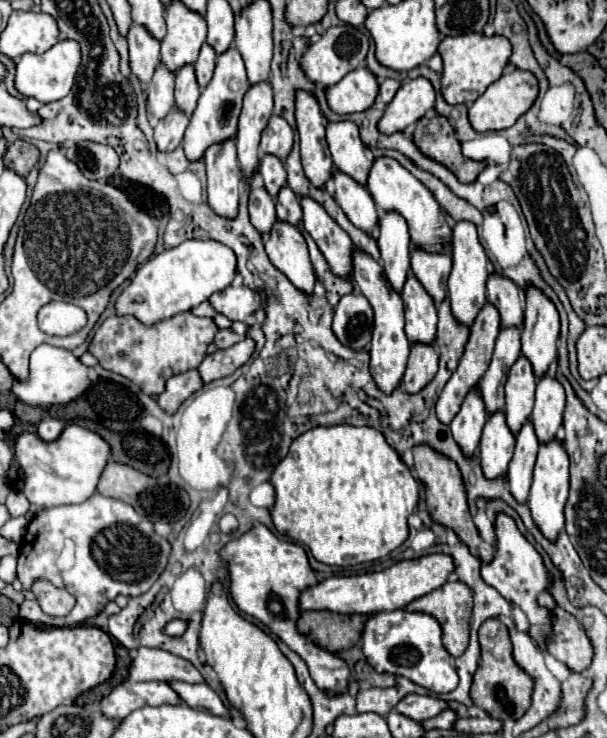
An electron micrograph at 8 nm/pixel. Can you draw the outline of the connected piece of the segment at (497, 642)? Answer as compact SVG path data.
M496 618L486 620L478 630L478 642L480 664L472 680L472 702L492 718L518 720L530 706L532 680L524 670L518 668L518 664L512 658L512 642L506 626Z

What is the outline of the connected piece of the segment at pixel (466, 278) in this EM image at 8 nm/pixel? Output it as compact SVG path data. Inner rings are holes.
M456 222L452 242L454 242L454 250L452 250L452 272L448 276L448 298L450 298L454 320L458 324L472 326L472 320L486 304L486 280L490 276L488 258L484 254L482 244L478 242L476 226L472 222Z

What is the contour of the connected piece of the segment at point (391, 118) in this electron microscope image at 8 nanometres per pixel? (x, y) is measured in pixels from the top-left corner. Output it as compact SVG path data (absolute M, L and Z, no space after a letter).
M426 78L406 80L388 108L384 110L382 118L378 120L378 128L382 134L402 132L406 126L418 122L428 110L434 108L434 88Z

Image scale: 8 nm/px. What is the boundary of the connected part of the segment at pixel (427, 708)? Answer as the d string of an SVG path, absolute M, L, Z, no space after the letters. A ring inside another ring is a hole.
M418 694L404 696L394 708L394 712L400 712L402 716L408 716L410 720L416 720L416 722L422 722L426 718L434 718L442 710L446 710L444 700L438 700L432 696L418 696Z

